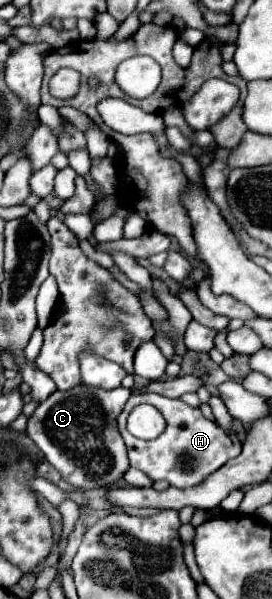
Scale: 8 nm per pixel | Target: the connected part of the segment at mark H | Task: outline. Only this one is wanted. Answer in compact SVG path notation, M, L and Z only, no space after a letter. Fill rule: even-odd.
M133 394L127 400L121 416L117 418L117 424L119 424L119 432L127 446L129 464L133 468L139 468L141 472L145 472L153 482L167 480L175 488L191 488L191 486L203 482L209 474L219 470L227 460L239 456L239 452L241 452L241 442L235 434L231 434L231 432L223 430L219 424L207 420L199 408L191 408L183 400L165 398L161 394ZM143 402L155 406L167 422L165 432L155 440L135 438L127 430L127 414L137 404L143 404ZM119 420L121 420L121 424L119 424Z

